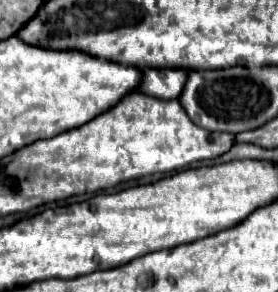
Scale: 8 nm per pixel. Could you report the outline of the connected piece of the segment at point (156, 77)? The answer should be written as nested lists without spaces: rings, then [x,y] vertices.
[[[144,68],[141,71],[141,86],[139,86],[141,92],[161,100],[171,100],[183,92],[189,69]]]

